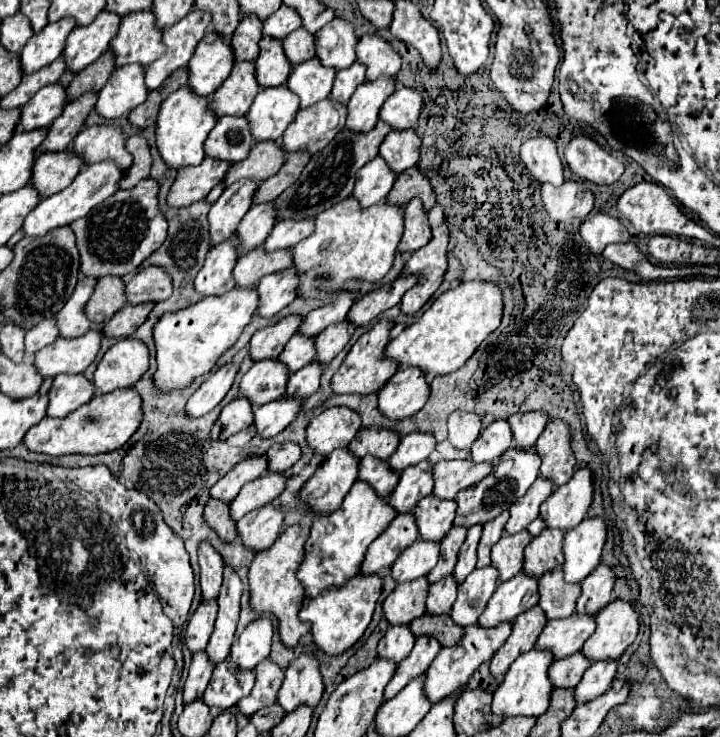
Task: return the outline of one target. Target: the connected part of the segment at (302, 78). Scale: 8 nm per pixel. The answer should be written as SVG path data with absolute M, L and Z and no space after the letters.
M312 58L304 64L294 66L286 84L294 94L300 96L300 108L308 108L318 100L330 96L334 76L334 68L324 68L324 64L318 58Z

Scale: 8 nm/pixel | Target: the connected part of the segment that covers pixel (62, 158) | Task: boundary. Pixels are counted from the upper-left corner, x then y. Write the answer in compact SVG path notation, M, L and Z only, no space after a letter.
M74 150L42 152L34 164L32 184L42 198L56 194L76 178L82 164L84 160Z

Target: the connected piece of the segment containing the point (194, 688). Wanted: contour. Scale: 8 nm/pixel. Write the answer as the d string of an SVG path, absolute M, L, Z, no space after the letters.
M196 652L196 656L192 656L192 664L190 664L190 672L186 678L186 686L184 686L184 702L188 704L192 698L200 698L210 682L214 664L210 662L206 652Z

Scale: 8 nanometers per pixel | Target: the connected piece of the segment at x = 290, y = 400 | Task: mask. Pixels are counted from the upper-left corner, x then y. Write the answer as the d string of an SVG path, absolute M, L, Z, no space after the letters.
M282 396L270 404L264 404L254 410L254 426L258 430L258 436L272 438L278 432L282 432L290 422L296 420L300 414L304 400L298 396Z

